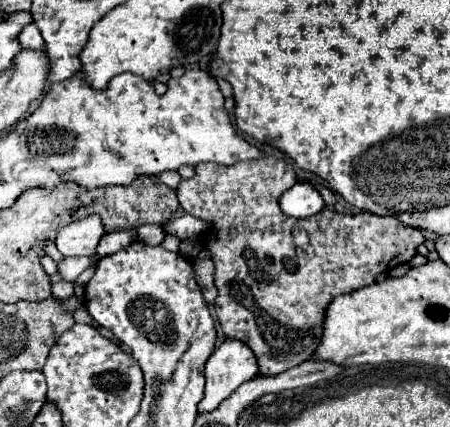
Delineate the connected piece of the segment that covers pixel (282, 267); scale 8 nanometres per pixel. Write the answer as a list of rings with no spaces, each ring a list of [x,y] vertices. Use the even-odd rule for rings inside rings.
[[[265,156],[265,158],[257,158],[257,160],[243,160],[243,162],[237,162],[237,164],[231,164],[231,166],[223,166],[223,164],[211,164],[211,162],[203,162],[203,164],[197,164],[195,166],[195,176],[189,178],[189,180],[181,180],[179,186],[177,186],[177,198],[179,198],[179,204],[183,206],[183,210],[195,218],[205,218],[209,222],[209,232],[205,238],[207,244],[205,248],[211,252],[211,258],[215,262],[215,288],[217,288],[217,298],[215,298],[215,312],[217,312],[217,318],[219,318],[219,324],[221,324],[221,330],[227,338],[235,338],[239,342],[243,342],[245,346],[249,346],[257,358],[257,366],[259,366],[259,372],[257,376],[275,376],[275,374],[281,374],[283,370],[289,370],[305,360],[309,360],[315,352],[315,348],[319,346],[321,338],[323,338],[323,322],[325,322],[325,310],[329,306],[329,302],[339,296],[339,294],[347,294],[347,292],[353,292],[353,290],[359,290],[363,286],[369,286],[373,282],[377,282],[385,272],[389,272],[391,268],[395,268],[397,264],[403,264],[403,262],[409,262],[415,254],[417,254],[417,246],[421,246],[425,242],[423,238],[423,232],[417,230],[417,228],[411,228],[411,226],[405,226],[401,220],[397,220],[395,216],[375,216],[371,212],[361,212],[361,214],[353,214],[353,216],[347,216],[347,214],[339,214],[339,212],[333,212],[333,210],[323,210],[323,212],[317,212],[315,216],[311,218],[289,218],[289,216],[283,216],[281,208],[279,208],[279,196],[283,194],[285,188],[293,186],[297,182],[295,178],[295,172],[289,164],[285,164],[283,160],[277,160],[277,158],[271,158],[271,156]],[[297,236],[305,236],[309,238],[307,244],[295,244],[295,238]],[[243,302],[251,302],[251,310],[243,304]]]

